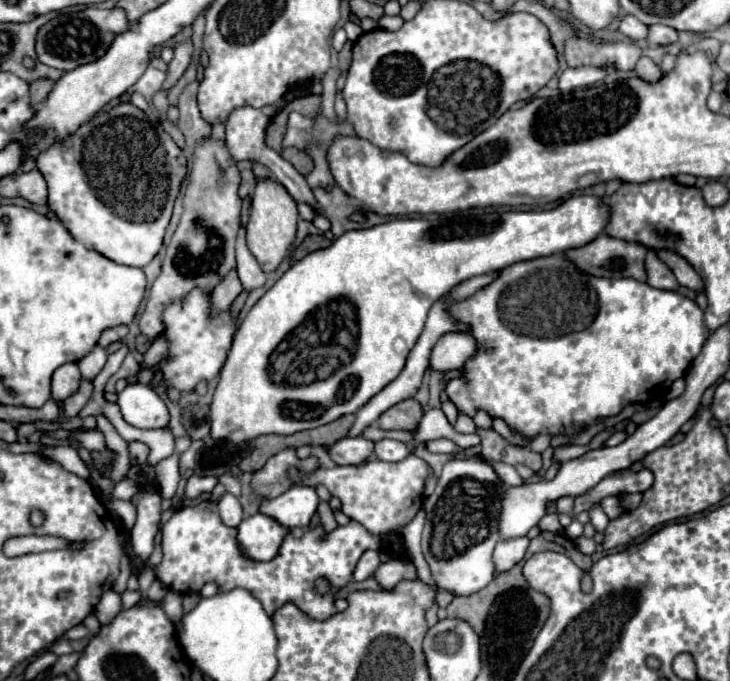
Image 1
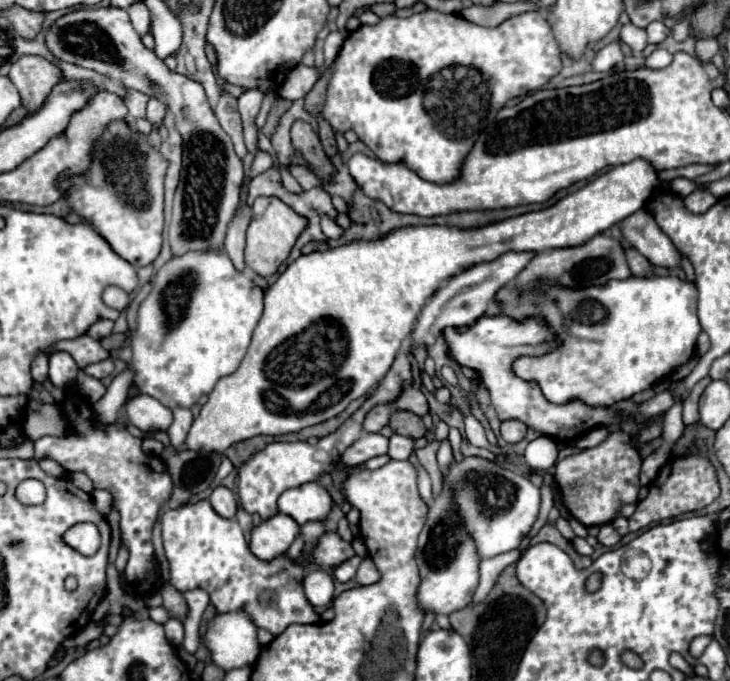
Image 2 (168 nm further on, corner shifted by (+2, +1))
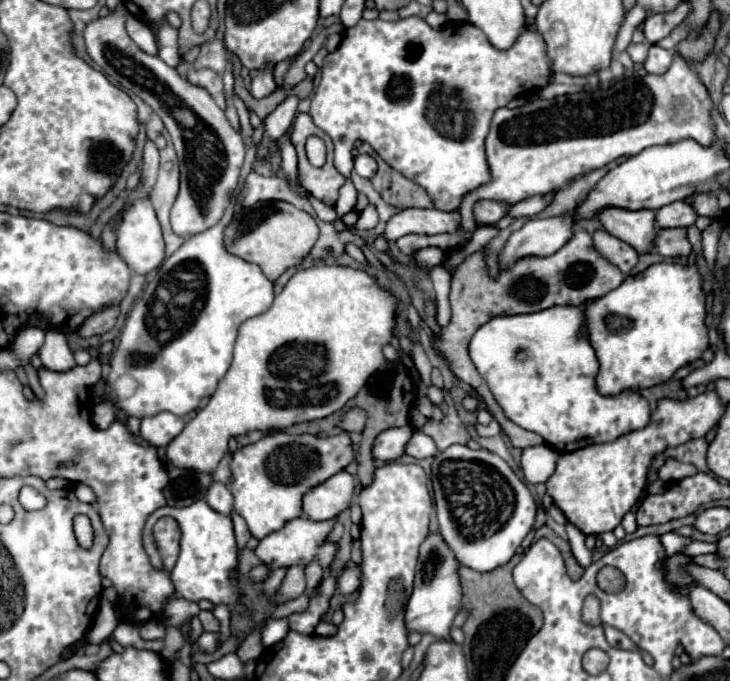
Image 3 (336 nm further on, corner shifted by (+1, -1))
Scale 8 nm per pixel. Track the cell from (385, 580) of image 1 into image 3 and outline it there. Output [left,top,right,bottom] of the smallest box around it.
[337,567,361,593]

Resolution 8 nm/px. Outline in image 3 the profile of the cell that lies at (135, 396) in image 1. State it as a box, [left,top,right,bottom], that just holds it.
[141,411,185,447]

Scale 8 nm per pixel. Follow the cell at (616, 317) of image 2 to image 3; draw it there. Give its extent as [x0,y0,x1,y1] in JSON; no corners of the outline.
[583,263,707,397]

